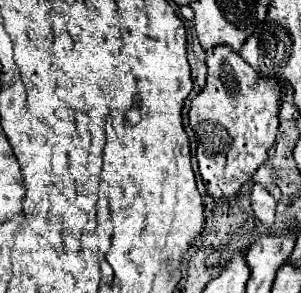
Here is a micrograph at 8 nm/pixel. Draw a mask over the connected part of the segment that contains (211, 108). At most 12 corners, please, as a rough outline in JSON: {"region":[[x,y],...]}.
{"region":[[212,49],[188,115],[214,199],[268,159],[284,91]]}

